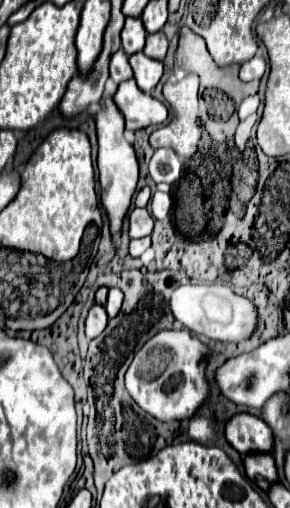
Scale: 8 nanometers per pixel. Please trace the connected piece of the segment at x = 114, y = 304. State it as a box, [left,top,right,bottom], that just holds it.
[105,289,123,319]

